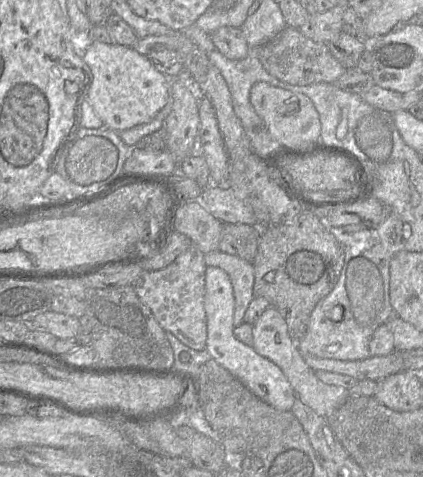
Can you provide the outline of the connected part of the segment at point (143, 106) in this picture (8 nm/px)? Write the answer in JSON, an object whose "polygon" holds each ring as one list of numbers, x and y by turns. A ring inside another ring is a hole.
{"polygon":[[95,41,87,47,82,59,92,74,90,85,87,88,87,99,97,116,103,122,104,127,115,132,120,132,147,123,168,102,170,95,169,78,157,71,148,58,138,53,133,47]]}

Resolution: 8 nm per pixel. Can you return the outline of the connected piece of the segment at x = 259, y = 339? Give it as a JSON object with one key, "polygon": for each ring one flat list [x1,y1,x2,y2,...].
{"polygon":[[270,305,253,325,253,346,261,356,275,363,284,373,291,384,296,397,310,406,319,415,327,418,351,395,346,388,323,383,313,369,305,362,298,344,288,333,287,325,274,306]]}

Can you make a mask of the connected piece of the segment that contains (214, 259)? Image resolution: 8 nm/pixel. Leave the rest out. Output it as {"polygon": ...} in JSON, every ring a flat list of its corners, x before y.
{"polygon":[[216,250,205,254,205,264,207,267,219,267,228,274,235,300,233,325,234,328,241,325,245,312,254,298,254,268,252,262]]}

